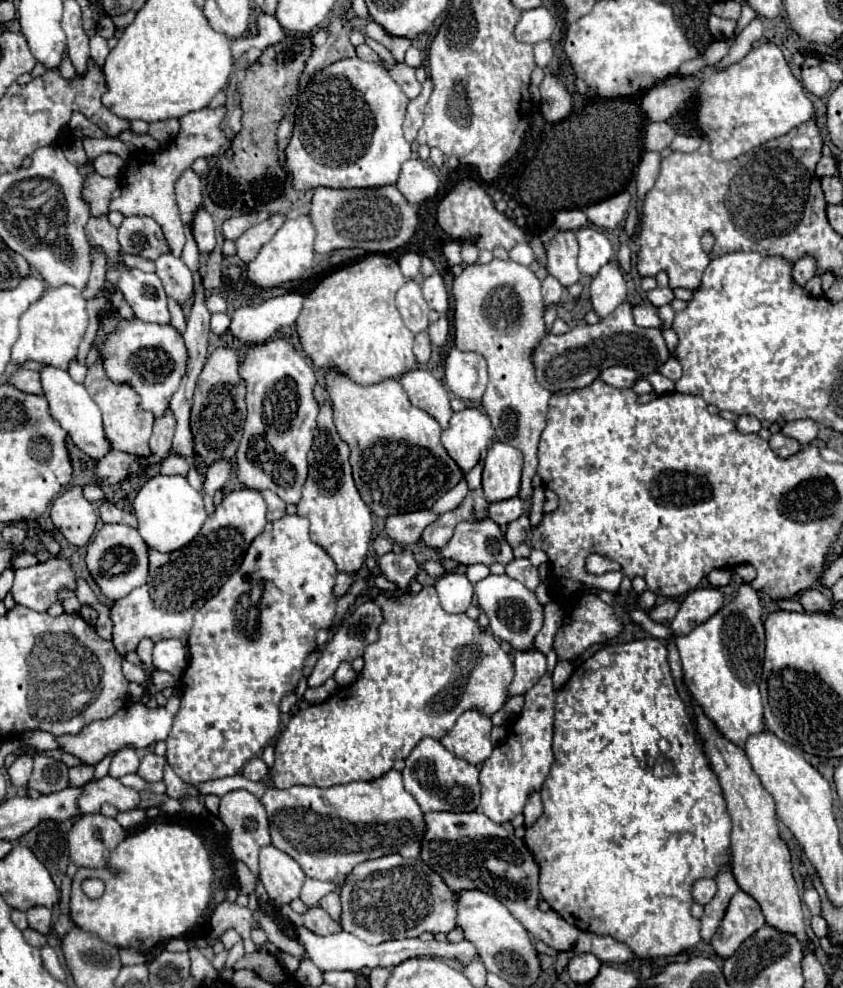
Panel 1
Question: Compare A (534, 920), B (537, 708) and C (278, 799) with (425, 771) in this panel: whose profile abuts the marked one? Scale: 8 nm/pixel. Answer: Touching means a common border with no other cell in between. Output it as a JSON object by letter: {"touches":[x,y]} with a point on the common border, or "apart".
{"A":{"touches":[450,811]},"B":{"touches":[479,787]},"C":{"touches":[411,794]}}

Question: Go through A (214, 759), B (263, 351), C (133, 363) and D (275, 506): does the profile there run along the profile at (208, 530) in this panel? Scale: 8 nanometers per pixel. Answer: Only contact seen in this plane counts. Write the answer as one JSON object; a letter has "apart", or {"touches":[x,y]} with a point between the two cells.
{"A":{"touches":[222,583]},"B":{"touches":[251,488]},"C":"apart","D":{"touches":[265,505]}}

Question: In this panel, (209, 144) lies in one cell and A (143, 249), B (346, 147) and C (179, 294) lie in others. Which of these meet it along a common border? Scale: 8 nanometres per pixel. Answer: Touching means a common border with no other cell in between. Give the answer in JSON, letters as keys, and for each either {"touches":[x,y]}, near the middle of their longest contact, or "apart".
{"A":{"touches":[157,223]},"B":"apart","C":{"touches":[174,255]}}

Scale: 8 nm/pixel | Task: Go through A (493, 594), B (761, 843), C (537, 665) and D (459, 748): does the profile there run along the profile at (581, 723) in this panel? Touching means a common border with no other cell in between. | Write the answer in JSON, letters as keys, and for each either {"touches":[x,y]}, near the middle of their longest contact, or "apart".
{"A":"apart","B":{"touches":[723,797]},"C":"apart","D":"apart"}

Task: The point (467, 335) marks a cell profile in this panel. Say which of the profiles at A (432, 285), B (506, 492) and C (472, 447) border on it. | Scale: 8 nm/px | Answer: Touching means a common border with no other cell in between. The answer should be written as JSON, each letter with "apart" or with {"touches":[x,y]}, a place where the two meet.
{"A":{"touches":[450,298]},"B":{"touches":[522,456]},"C":{"touches":[489,419]}}

